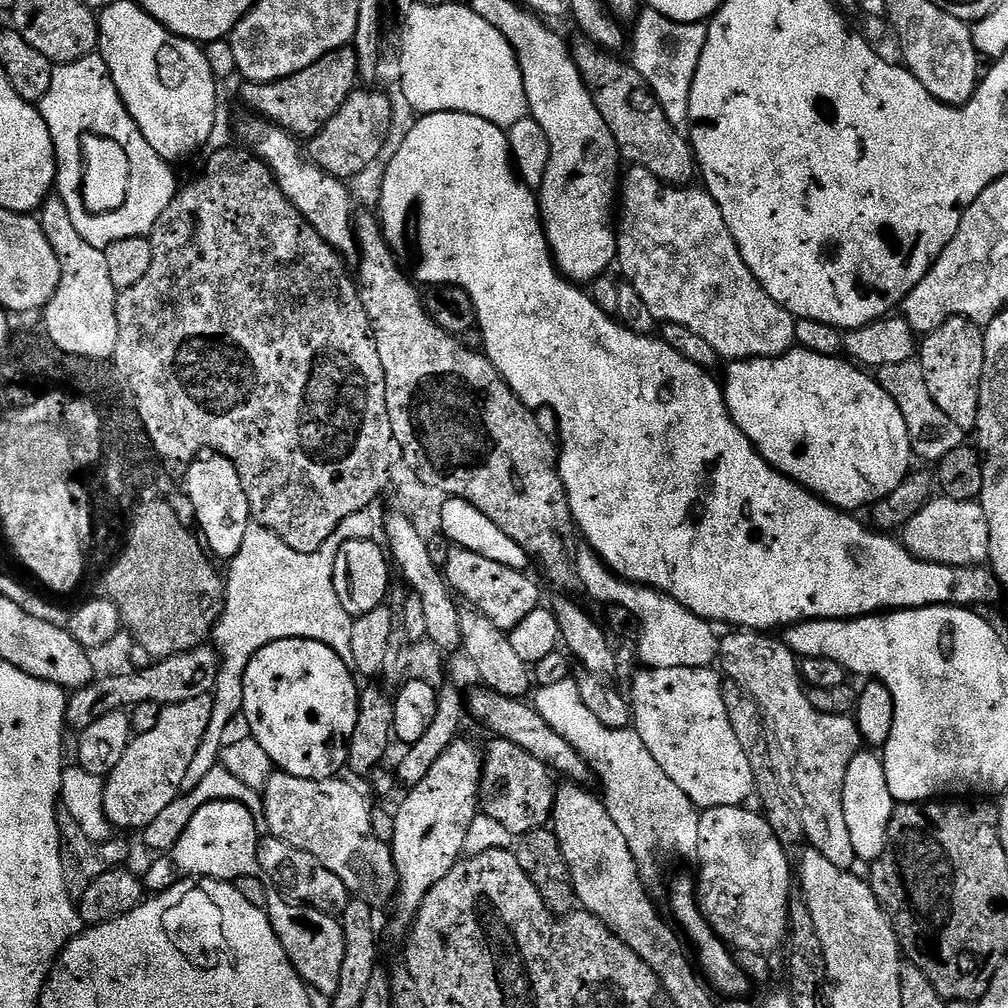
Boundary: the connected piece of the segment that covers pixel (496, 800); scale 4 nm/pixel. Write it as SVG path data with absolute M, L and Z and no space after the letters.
M495 738L489 739L488 752L483 753L484 770L480 782L481 797L478 808L481 813L494 822L502 822L513 837L519 838L533 832L535 828L545 827L551 821L555 806L556 789L552 784L553 773L538 758L526 754L514 742Z

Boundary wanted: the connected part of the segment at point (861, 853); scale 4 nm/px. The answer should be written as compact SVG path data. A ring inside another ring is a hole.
M861 750L846 769L846 782L842 786L842 810L846 810L846 827L850 830L850 842L854 845L857 861L874 862L882 850L886 850L893 807L883 759L875 751Z

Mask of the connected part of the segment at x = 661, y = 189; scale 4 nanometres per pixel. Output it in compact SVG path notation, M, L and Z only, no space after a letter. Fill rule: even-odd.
M629 167L623 173L622 183L618 188L618 231L616 232L616 260L618 268L624 271L623 279L638 290L642 302L650 306L650 314L657 322L668 321L684 326L694 334L698 334L703 341L708 342L720 358L731 362L734 360L752 360L755 356L780 356L783 352L796 344L795 324L797 317L791 316L781 304L774 303L766 294L766 290L754 278L750 266L742 258L738 246L734 242L734 234L730 234L730 226L726 226L726 218L722 218L722 210L718 210L718 202L703 187L700 186L669 186L658 179L650 170Z

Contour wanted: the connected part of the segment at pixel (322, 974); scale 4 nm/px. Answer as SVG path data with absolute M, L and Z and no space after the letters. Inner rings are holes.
M279 887L270 888L266 902L264 901L264 909L272 920L278 942L282 942L290 962L309 989L313 993L321 992L326 998L332 998L338 990L344 956L341 921L337 917L322 914L308 905L291 902L282 895Z

